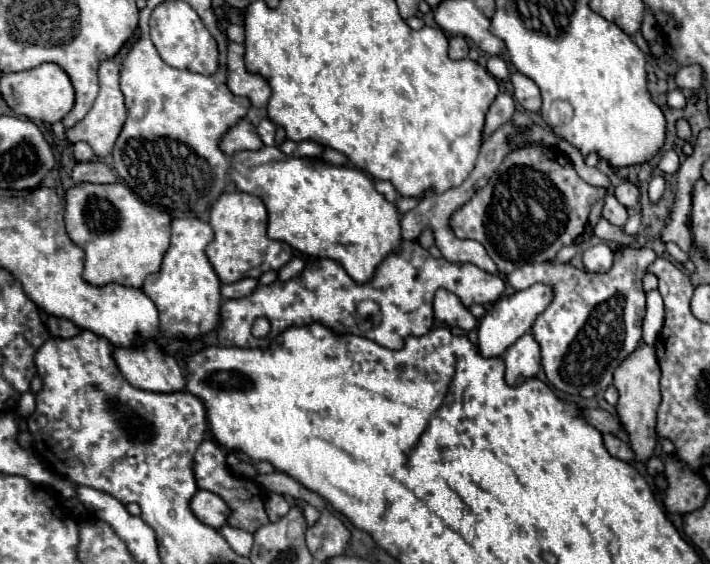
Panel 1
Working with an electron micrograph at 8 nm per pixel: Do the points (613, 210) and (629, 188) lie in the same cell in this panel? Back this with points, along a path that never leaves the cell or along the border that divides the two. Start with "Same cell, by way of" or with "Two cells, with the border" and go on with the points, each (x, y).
Two cells, with the border (614, 193), (615, 197), (617, 198), (617, 201), (619, 201), (619, 203), (621, 203), (623, 207), (626, 207), (630, 212)

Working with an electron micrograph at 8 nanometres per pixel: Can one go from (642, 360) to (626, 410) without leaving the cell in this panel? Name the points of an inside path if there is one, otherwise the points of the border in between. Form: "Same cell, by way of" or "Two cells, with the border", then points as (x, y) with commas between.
Same cell, by way of (632, 387)

